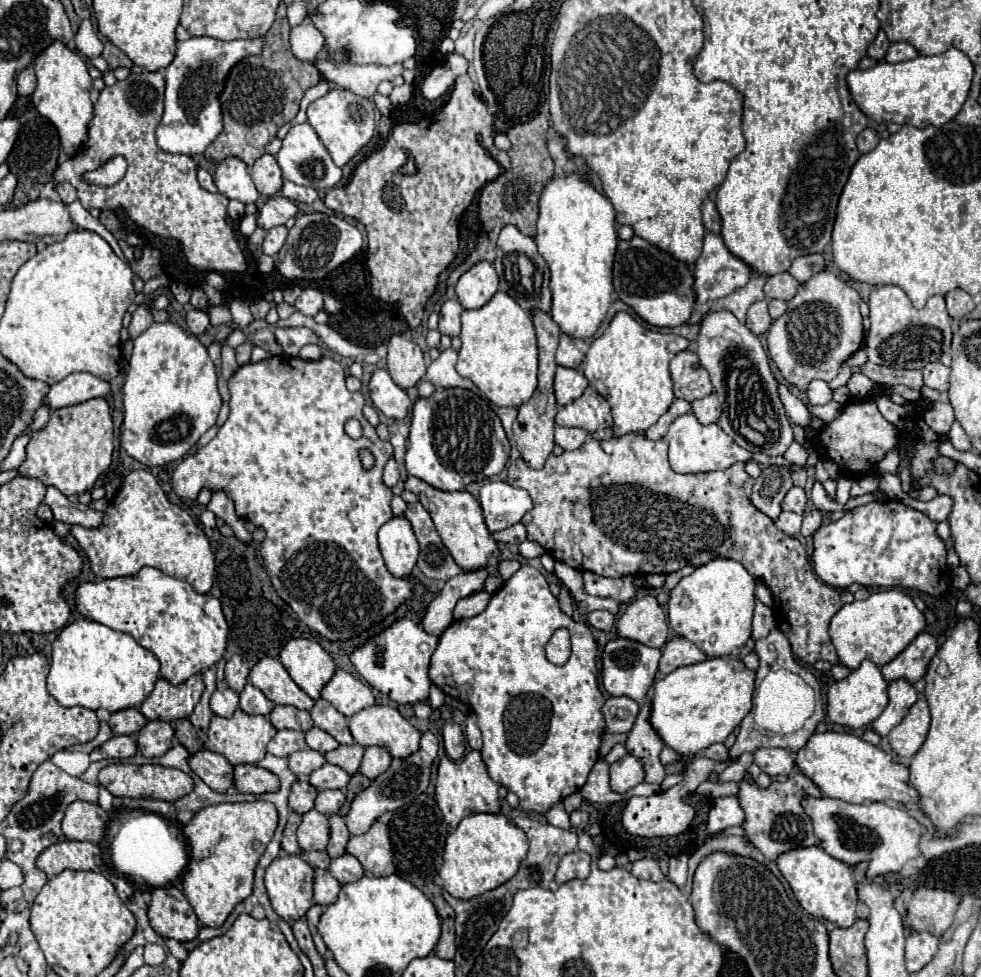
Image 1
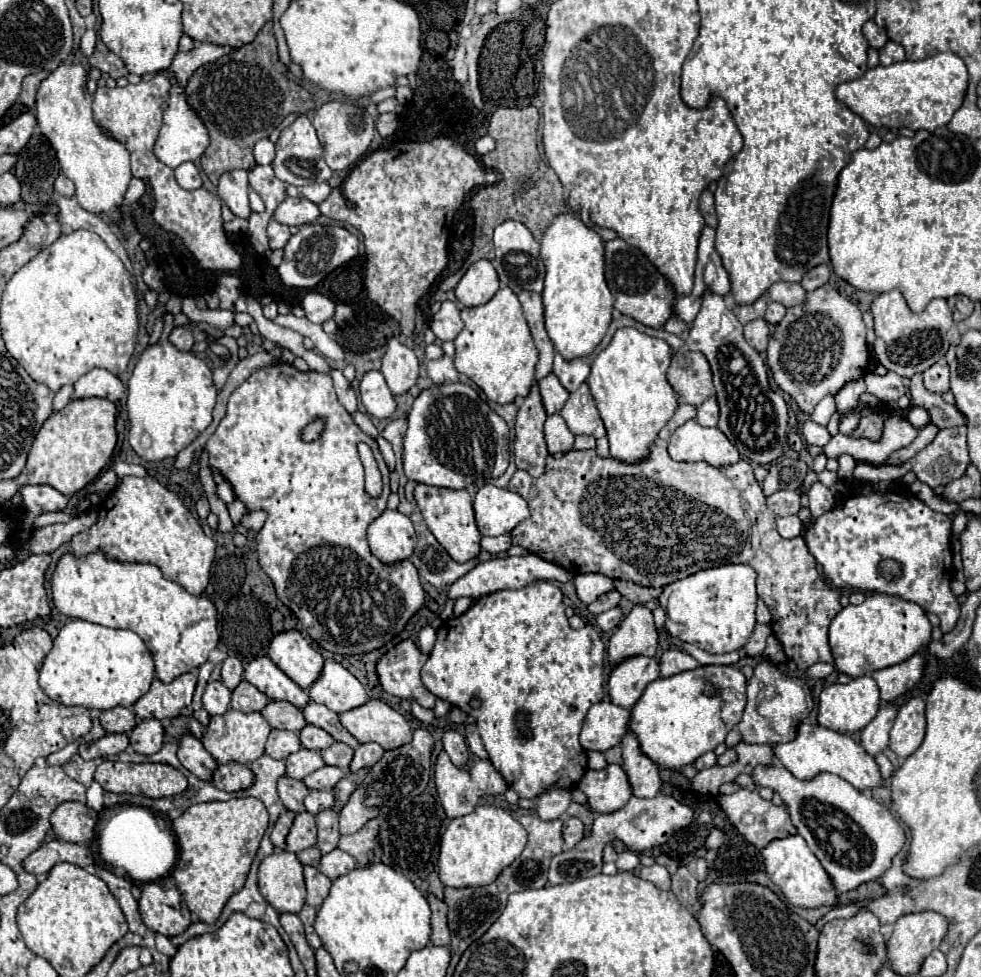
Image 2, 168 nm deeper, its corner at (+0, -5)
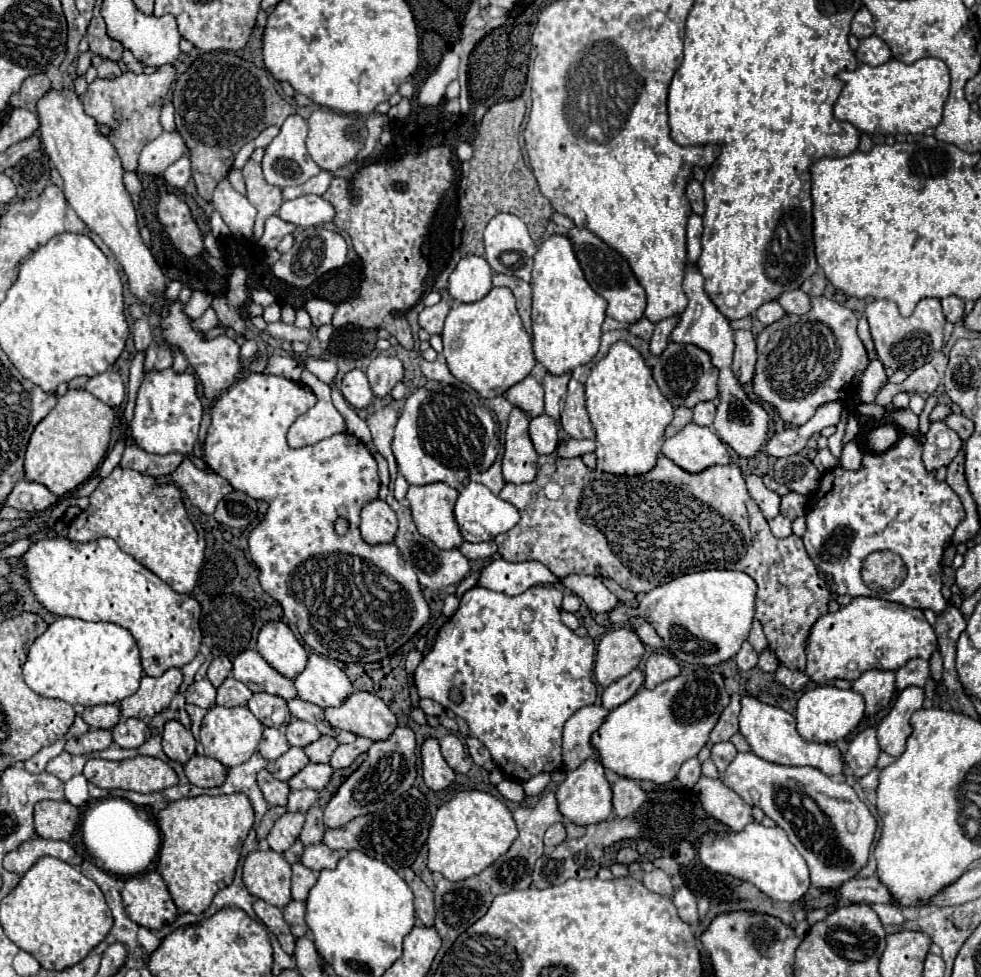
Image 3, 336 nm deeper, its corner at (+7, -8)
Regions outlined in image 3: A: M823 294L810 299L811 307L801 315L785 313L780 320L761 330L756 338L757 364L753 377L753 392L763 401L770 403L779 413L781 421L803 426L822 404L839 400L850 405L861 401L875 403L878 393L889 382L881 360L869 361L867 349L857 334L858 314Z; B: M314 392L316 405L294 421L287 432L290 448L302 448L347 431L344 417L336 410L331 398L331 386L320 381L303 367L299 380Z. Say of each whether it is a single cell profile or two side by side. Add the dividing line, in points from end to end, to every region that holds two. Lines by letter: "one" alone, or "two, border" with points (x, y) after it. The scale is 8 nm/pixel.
A: two, border (869, 361), (858, 380), (857, 397), (859, 400)
B: one

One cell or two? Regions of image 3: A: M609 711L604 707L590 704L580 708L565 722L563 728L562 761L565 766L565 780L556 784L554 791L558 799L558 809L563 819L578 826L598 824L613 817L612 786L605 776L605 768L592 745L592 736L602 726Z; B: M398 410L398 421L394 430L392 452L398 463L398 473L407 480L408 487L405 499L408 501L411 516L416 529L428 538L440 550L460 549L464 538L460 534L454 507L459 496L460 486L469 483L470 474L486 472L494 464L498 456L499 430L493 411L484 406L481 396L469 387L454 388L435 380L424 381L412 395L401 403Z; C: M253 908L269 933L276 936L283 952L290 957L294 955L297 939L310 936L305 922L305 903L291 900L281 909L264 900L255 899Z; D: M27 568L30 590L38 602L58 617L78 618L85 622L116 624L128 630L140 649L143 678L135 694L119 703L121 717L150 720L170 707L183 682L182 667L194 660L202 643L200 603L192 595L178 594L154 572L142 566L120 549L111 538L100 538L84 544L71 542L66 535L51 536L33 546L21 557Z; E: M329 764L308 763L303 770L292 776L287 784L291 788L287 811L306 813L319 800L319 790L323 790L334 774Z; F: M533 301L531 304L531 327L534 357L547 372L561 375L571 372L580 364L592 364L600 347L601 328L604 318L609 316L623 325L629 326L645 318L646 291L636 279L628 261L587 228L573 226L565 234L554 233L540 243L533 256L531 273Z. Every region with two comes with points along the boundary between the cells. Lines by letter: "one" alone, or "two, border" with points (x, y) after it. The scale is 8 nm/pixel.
A: two, border (597, 756), (586, 759), (566, 772)
B: two, border (411, 485), (444, 481), (458, 488)
C: two, border (282, 909), (283, 919), (296, 939)
D: two, border (181, 668), (170, 667), (158, 677), (144, 674)
E: two, border (291, 790), (308, 788), (318, 791)
F: two, border (567, 235), (572, 242), (585, 279), (605, 301), (605, 313), (607, 315)

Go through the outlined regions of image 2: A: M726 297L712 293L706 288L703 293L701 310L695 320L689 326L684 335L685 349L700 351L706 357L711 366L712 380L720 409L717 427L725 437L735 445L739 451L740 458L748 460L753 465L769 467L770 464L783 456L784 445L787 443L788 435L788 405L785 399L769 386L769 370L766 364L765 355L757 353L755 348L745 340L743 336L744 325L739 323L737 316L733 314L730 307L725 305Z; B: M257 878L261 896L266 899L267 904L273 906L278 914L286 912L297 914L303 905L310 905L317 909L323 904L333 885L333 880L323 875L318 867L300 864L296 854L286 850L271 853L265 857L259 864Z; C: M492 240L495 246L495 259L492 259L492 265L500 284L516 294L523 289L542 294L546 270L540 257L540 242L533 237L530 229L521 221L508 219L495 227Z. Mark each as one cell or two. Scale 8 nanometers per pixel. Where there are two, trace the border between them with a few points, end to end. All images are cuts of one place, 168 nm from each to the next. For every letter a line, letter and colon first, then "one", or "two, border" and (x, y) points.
A: one
B: two, border (304, 866), (302, 874), (305, 886), (304, 902), (306, 904)
C: one

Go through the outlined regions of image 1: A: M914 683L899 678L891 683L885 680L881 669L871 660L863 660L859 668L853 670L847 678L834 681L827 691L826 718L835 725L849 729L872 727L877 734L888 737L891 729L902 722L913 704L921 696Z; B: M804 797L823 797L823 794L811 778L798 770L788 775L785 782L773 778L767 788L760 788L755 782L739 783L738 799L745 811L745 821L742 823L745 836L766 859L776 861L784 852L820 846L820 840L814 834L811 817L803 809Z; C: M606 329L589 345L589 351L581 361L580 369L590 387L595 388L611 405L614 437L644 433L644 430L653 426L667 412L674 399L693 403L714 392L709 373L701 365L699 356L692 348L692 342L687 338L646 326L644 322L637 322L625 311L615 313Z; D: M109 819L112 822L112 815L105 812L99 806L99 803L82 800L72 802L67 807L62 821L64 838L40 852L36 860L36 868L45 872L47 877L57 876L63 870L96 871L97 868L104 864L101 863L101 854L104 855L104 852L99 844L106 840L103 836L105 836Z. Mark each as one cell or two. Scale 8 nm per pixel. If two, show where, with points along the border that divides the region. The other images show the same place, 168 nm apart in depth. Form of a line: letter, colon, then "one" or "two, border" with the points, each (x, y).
A: two, border (889, 683), (887, 704), (870, 726)
B: one
C: two, border (691, 348), (680, 351), (669, 362), (669, 374), (675, 398)
D: two, border (64, 838), (93, 841), (98, 844)

